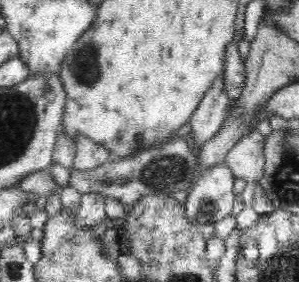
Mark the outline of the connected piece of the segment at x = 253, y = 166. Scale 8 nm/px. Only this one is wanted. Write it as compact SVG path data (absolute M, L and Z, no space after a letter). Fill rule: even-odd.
M256 129L233 145L226 155L226 165L231 168L237 179L255 183L264 176L265 136Z

